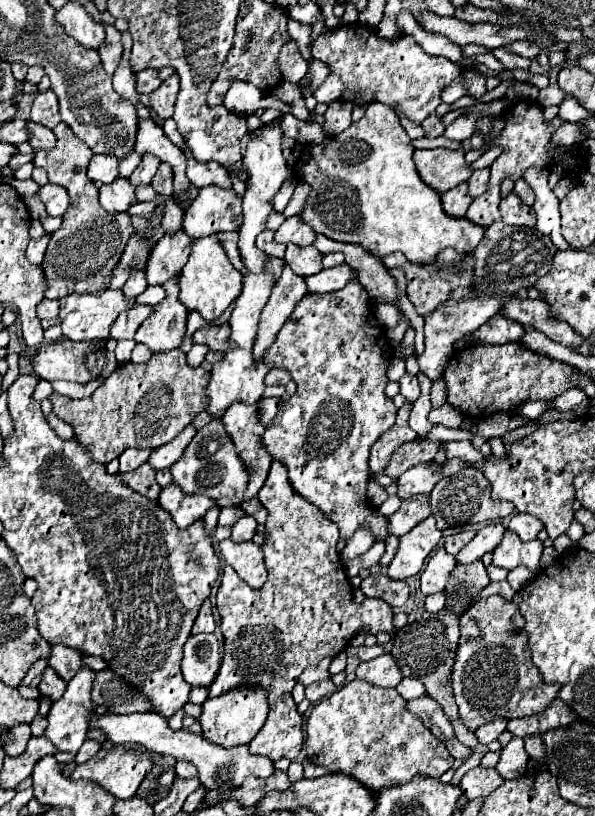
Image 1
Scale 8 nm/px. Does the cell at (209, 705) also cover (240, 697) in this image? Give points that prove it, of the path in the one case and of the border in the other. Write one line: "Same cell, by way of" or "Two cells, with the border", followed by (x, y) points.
Same cell, by way of (224, 703)

